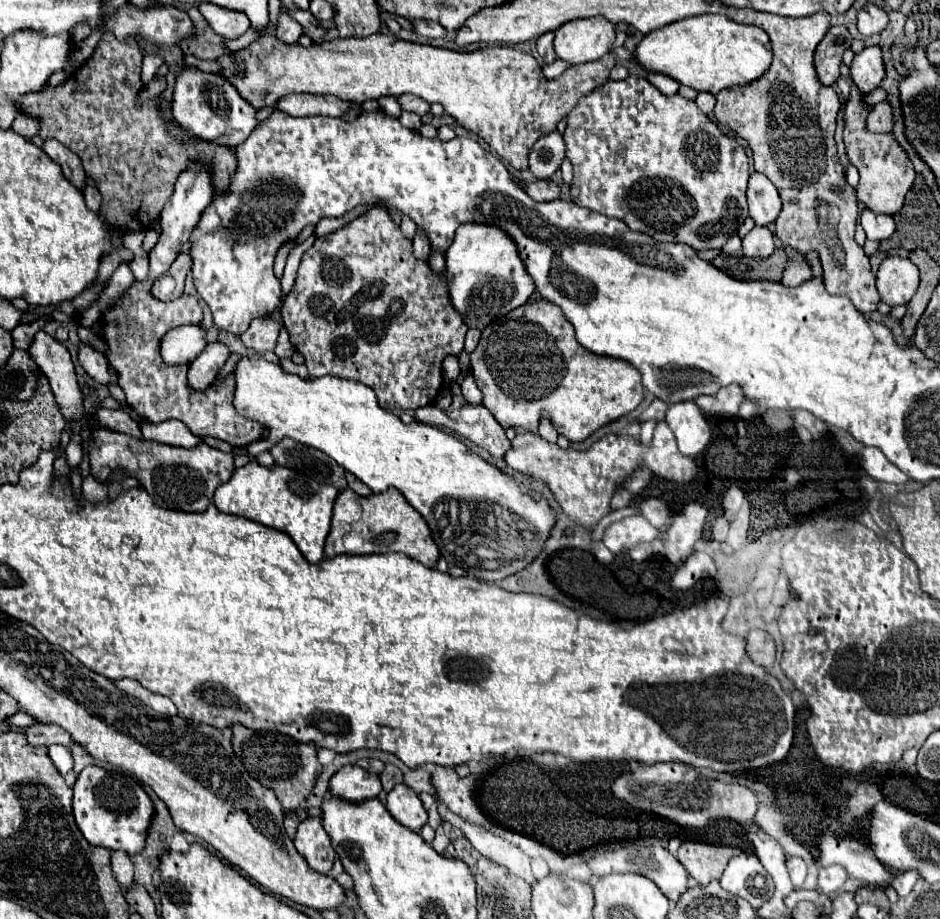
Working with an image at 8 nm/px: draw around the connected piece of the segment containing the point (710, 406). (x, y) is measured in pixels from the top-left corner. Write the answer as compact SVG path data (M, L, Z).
M730 384L726 388L720 388L714 396L700 396L696 402L706 414L736 416L742 400L744 400L742 388L738 384Z

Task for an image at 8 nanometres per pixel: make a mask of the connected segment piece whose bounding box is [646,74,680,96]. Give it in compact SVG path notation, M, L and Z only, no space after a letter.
M648 74L646 78L666 96L674 96L674 92L678 92L678 88L680 88L680 84L676 80L672 80L670 76L664 76L664 74Z

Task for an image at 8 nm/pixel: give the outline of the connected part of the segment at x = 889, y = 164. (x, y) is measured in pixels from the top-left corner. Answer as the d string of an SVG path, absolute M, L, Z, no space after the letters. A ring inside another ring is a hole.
M852 84L850 98L844 104L844 144L850 164L860 172L860 182L856 186L856 196L870 210L878 214L896 214L906 198L906 192L912 188L916 172L906 154L906 150L896 142L892 134L874 134L866 128L866 118L872 108L864 106L864 94Z

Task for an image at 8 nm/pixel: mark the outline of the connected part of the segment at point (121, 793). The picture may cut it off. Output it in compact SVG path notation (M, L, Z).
M86 766L76 784L72 796L72 812L76 824L84 838L92 846L102 846L108 850L122 850L126 854L138 854L146 842L146 828L150 826L150 818L154 814L154 806L148 794L140 788L140 784L120 772L120 778L114 770L104 770L100 766Z

